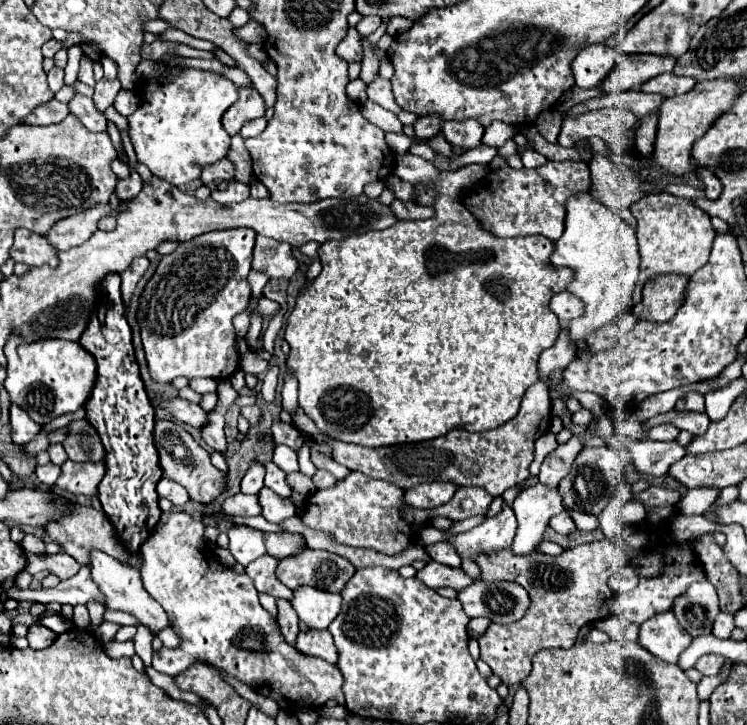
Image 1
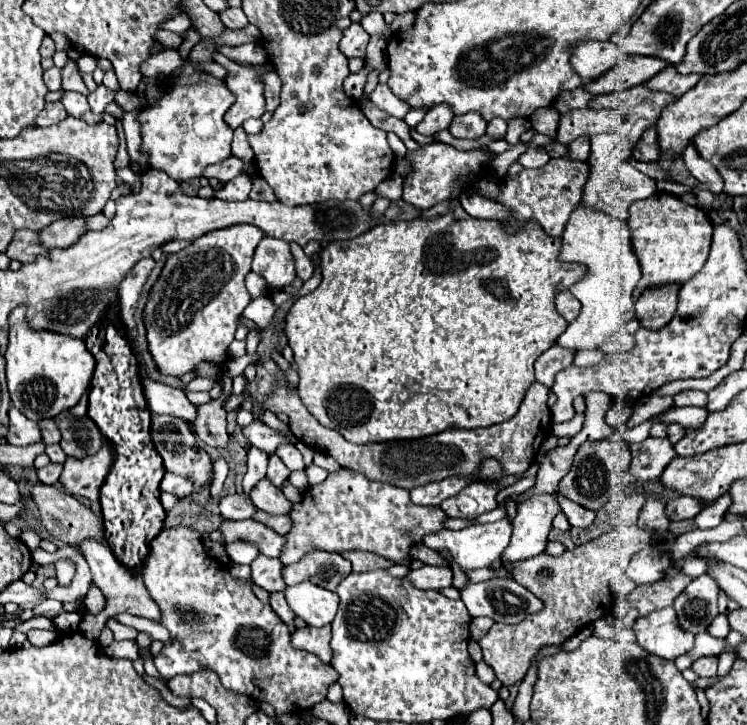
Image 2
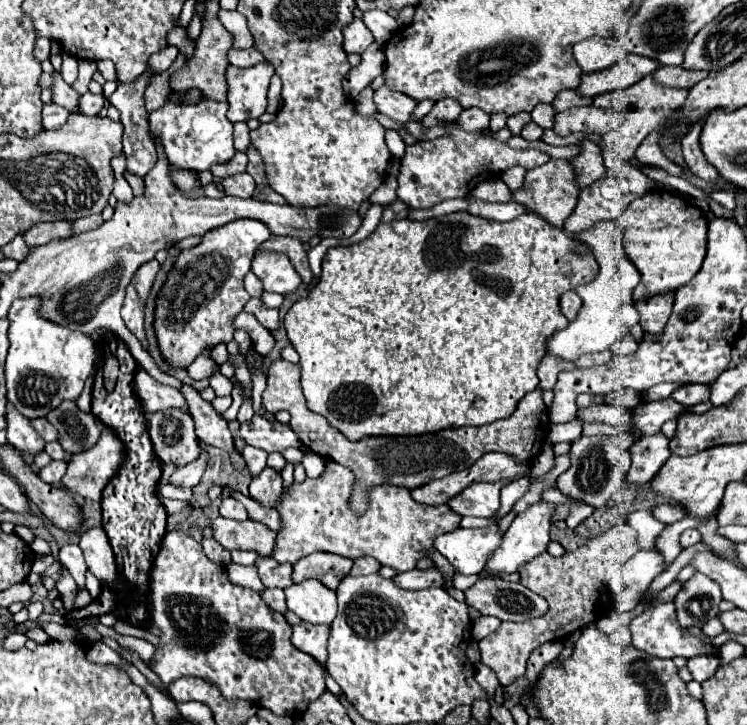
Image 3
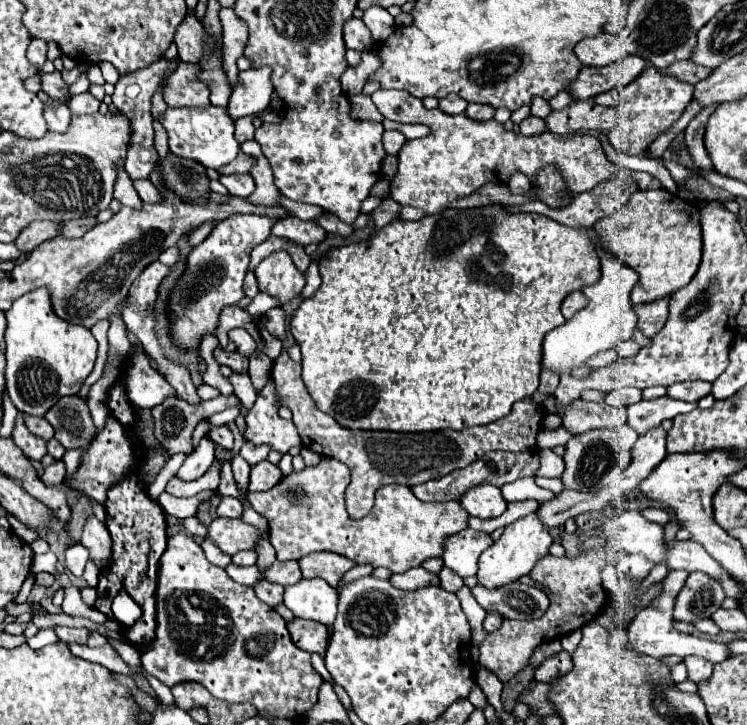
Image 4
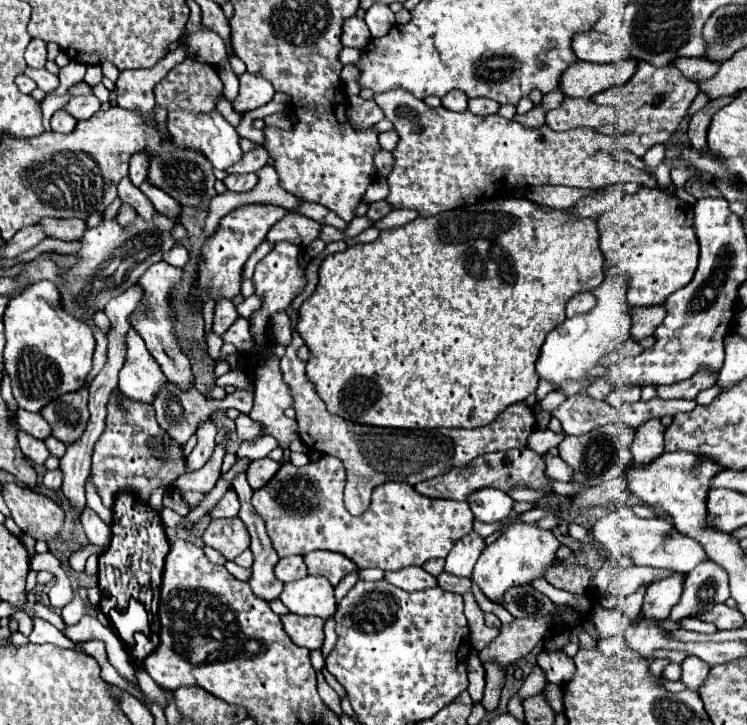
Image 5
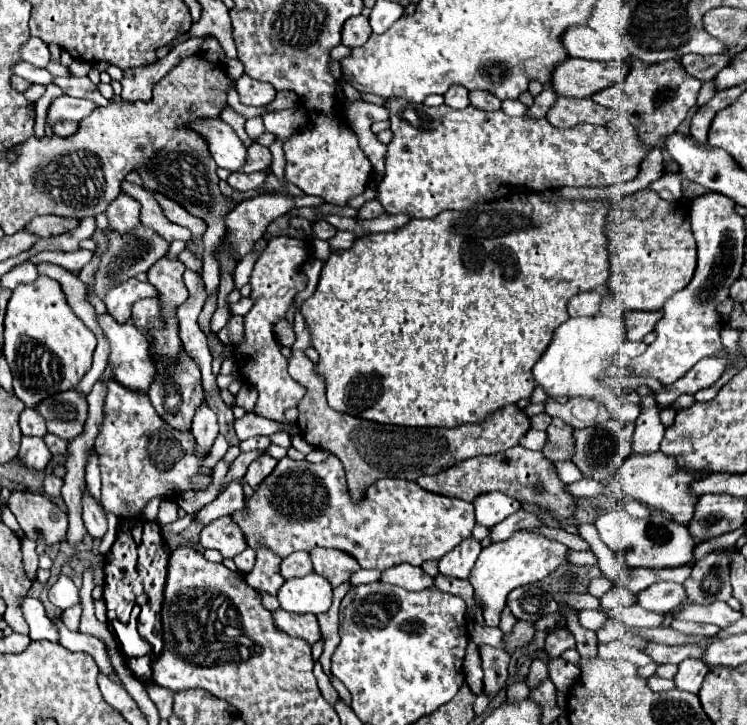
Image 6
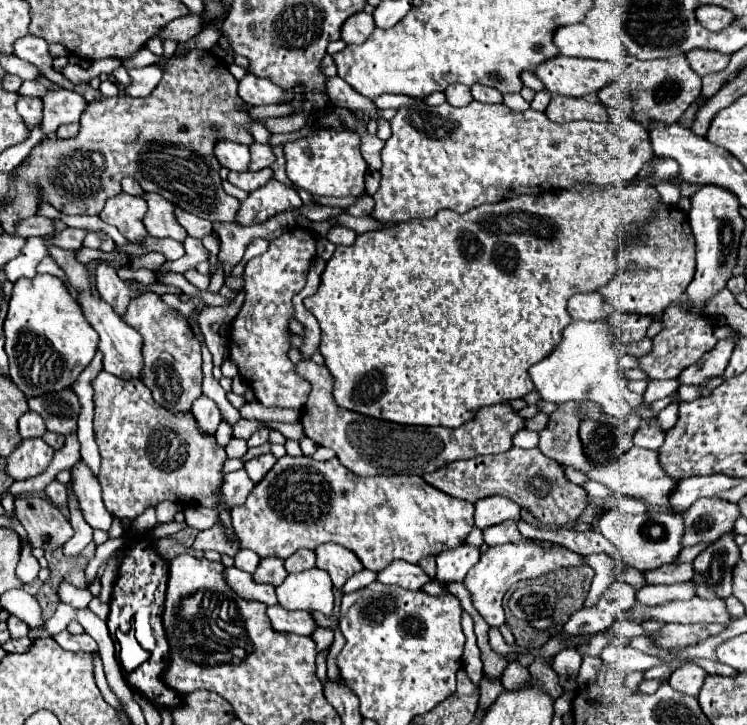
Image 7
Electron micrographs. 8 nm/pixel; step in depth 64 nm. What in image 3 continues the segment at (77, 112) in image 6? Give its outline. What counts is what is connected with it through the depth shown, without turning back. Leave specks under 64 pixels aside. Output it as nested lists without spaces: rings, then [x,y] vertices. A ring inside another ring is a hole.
[[[90,92],[80,96],[80,100],[78,100],[78,110],[86,116],[96,116],[102,110],[102,106],[104,106],[104,96],[96,96]]]

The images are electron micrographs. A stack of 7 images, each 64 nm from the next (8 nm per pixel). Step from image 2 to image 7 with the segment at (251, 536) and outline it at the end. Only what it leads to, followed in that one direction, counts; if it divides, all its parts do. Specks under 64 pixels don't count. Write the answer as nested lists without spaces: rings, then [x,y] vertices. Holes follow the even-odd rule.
[[[216,524],[210,530],[198,532],[198,536],[196,536],[194,544],[192,544],[192,550],[202,550],[202,552],[216,550],[220,554],[234,556],[240,550],[240,546],[238,546],[238,540],[234,540],[234,544],[230,544],[228,538],[226,538],[226,534],[224,534],[224,530],[222,530],[222,526]]]

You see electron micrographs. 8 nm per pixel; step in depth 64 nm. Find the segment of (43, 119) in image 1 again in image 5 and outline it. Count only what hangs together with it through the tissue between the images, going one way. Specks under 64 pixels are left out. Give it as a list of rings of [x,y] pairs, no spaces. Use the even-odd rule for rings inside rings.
[[[58,110],[58,112],[54,112],[54,116],[52,116],[52,130],[54,132],[60,132],[60,134],[68,134],[70,130],[74,130],[74,126],[76,126],[76,120],[74,118],[70,118],[70,114],[62,114],[62,110]]]

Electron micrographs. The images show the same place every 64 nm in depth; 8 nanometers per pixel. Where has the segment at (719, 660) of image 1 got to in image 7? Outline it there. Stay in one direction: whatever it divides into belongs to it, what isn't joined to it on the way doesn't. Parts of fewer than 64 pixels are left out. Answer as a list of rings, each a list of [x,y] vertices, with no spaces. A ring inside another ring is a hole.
[[[686,662],[684,666],[680,666],[678,670],[674,670],[668,678],[670,686],[682,694],[688,694],[688,696],[698,696],[702,684],[704,684],[704,678],[706,678],[706,672],[692,664],[692,662]]]

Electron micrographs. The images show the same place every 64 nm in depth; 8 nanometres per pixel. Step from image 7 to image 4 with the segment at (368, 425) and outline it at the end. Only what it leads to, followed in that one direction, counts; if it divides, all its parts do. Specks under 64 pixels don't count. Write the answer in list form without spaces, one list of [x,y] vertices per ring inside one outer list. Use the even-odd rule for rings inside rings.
[[[282,350],[278,362],[272,366],[272,376],[278,384],[280,404],[292,410],[292,422],[298,428],[302,446],[318,452],[320,456],[332,456],[350,468],[350,484],[346,488],[346,510],[352,518],[362,518],[362,500],[372,500],[374,492],[384,484],[404,484],[416,486],[432,478],[450,474],[452,470],[464,468],[466,464],[478,460],[490,450],[512,450],[512,452],[536,452],[536,434],[542,430],[542,420],[546,416],[544,408],[524,398],[516,402],[508,416],[476,428],[466,430],[436,430],[436,432],[386,432],[386,430],[348,430],[340,426],[332,416],[324,414],[314,398],[310,396],[304,380],[302,366]]]

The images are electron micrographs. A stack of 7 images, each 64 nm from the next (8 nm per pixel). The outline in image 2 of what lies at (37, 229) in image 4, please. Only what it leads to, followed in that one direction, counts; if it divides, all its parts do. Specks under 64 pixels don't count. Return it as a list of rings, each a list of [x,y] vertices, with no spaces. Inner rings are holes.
[[[62,218],[42,228],[38,232],[38,238],[44,248],[66,248],[74,244],[82,232],[86,232],[84,218]]]

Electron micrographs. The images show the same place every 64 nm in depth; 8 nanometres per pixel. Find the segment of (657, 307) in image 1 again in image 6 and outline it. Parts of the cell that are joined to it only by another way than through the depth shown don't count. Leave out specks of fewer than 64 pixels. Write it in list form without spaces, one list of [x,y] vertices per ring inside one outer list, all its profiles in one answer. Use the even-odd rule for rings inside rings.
[[[626,310],[624,312],[626,340],[632,340],[632,342],[644,340],[644,336],[654,330],[660,316],[662,316],[660,310],[658,310],[658,314],[634,314],[632,310]]]

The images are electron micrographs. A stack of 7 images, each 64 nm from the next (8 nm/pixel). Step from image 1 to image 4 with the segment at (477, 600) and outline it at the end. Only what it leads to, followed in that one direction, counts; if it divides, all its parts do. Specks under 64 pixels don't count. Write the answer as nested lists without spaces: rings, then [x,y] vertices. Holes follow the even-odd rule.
[[[512,582],[510,586],[500,586],[498,590],[486,590],[482,586],[472,588],[474,598],[484,610],[498,610],[508,620],[534,620],[540,618],[550,604],[550,598],[532,586]]]

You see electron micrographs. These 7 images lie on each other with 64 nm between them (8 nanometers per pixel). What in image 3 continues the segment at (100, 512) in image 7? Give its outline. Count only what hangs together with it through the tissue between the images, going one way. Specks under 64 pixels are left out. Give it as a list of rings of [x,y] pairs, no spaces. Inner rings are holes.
[[[102,526],[90,528],[80,536],[80,544],[86,556],[86,564],[90,572],[108,586],[118,586],[118,572],[114,562],[114,552],[110,546],[110,540]]]

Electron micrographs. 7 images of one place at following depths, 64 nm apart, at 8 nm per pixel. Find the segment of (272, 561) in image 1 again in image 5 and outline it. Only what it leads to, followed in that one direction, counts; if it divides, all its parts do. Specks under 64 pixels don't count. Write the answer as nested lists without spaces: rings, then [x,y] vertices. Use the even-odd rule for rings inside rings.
[[[288,556],[288,558],[282,558],[278,560],[276,564],[276,578],[282,580],[282,582],[294,582],[294,580],[300,580],[308,574],[308,568],[304,564],[304,558],[302,556]]]

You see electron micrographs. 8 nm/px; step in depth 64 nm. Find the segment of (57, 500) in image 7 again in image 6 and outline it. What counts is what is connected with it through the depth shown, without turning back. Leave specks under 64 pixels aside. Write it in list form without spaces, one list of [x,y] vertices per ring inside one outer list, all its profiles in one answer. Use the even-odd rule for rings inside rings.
[[[46,476],[46,478],[44,478],[44,492],[46,492],[48,496],[60,498],[60,496],[62,496],[60,490],[62,490],[62,480],[60,480],[58,476]]]

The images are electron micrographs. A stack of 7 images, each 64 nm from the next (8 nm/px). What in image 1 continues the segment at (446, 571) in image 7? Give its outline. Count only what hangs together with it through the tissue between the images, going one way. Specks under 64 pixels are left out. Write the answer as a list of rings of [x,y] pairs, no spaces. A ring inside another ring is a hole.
[[[504,504],[502,512],[494,518],[484,520],[480,526],[462,532],[462,534],[446,534],[438,528],[426,526],[422,528],[422,534],[418,534],[420,544],[422,546],[432,546],[436,542],[448,542],[456,548],[458,556],[462,560],[472,560],[476,562],[476,558],[480,554],[496,554],[504,548],[508,548],[514,540],[514,532],[516,532],[516,518],[510,506]]]

